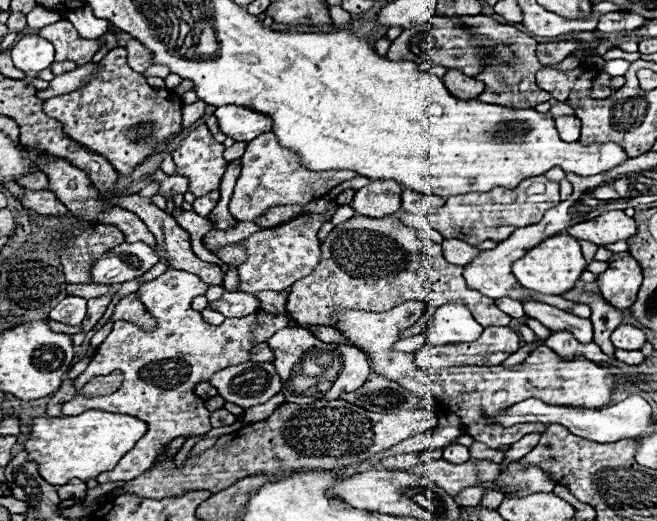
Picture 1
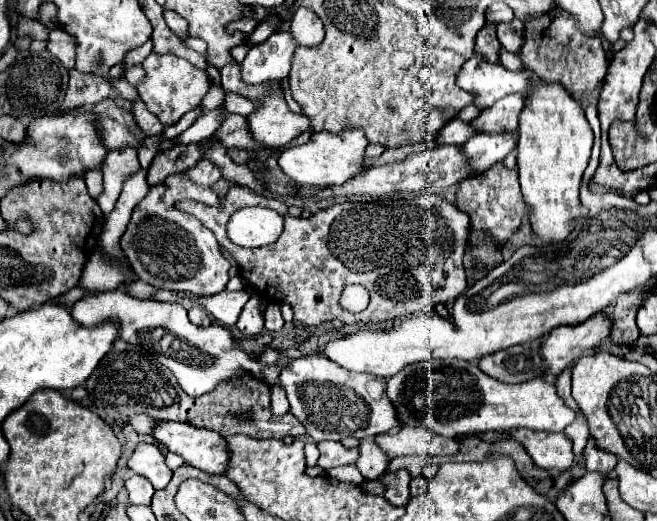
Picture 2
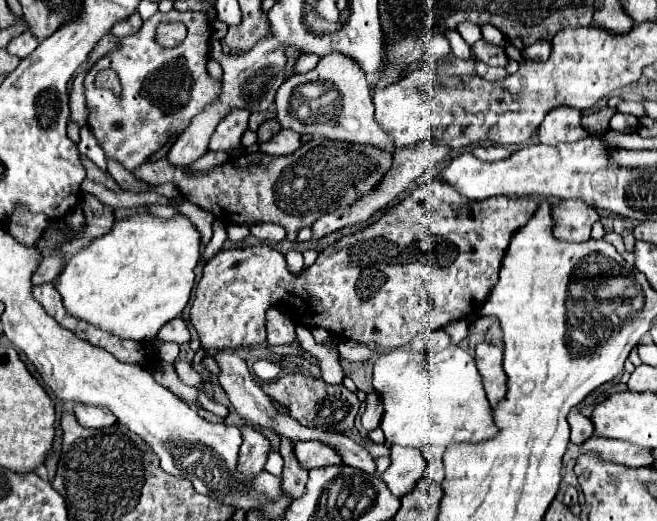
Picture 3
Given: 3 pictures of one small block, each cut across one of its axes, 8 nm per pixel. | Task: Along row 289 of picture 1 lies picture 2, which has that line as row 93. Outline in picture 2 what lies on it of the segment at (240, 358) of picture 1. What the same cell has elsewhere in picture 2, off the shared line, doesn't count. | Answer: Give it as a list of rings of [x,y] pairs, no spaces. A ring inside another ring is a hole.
[[[152,52],[144,60],[142,68],[146,70],[146,80],[136,86],[140,92],[140,100],[148,106],[152,114],[160,118],[164,126],[176,124],[182,118],[182,114],[186,114],[188,110],[194,110],[200,104],[200,100],[206,96],[206,92],[210,90],[210,80],[204,70],[198,70],[184,58],[178,58],[172,54],[158,56]]]

